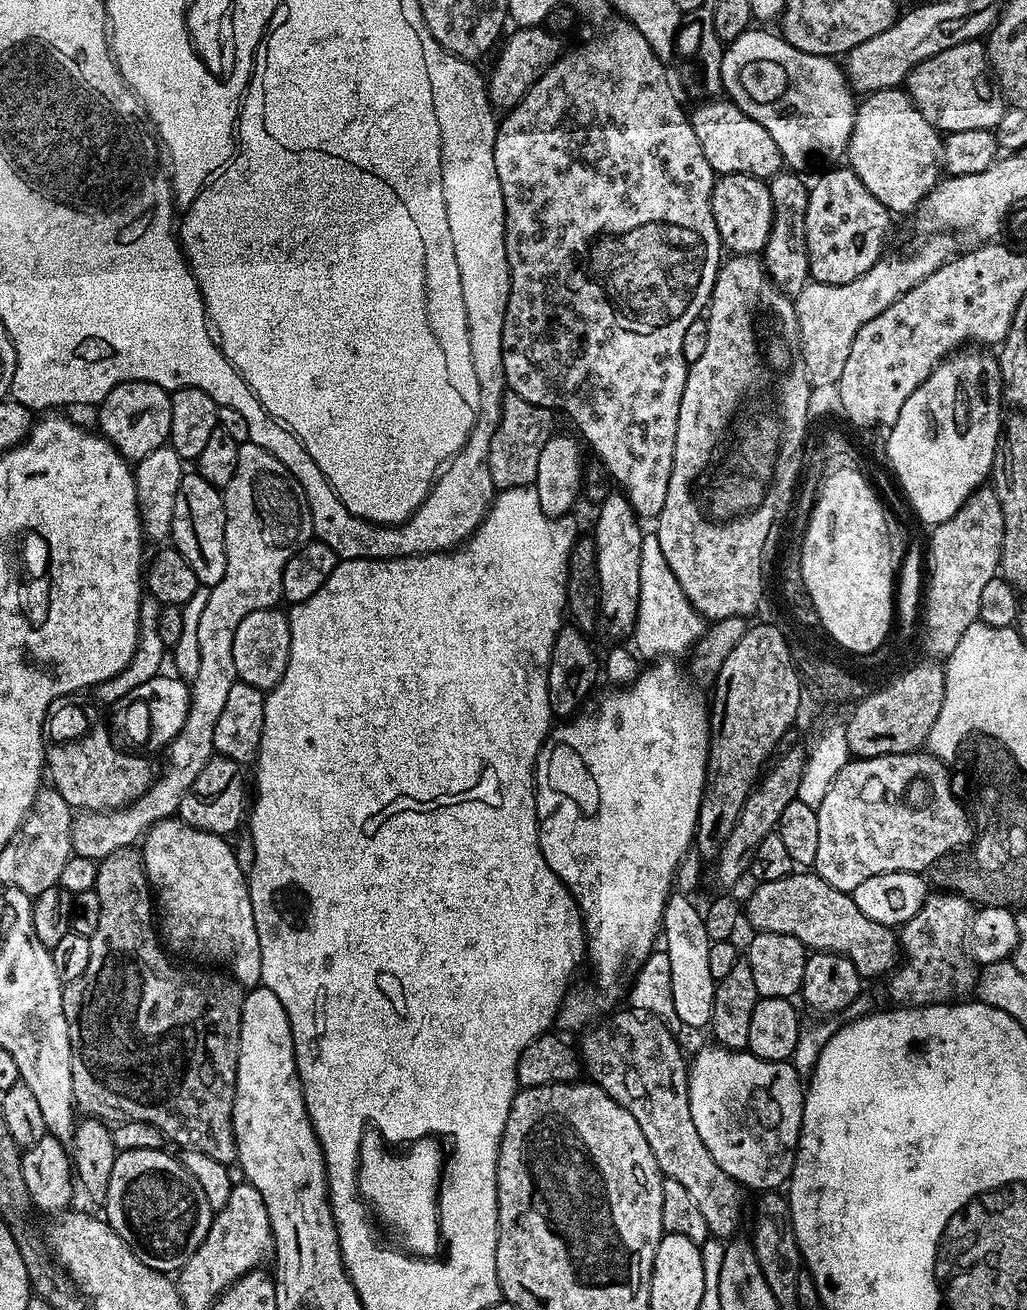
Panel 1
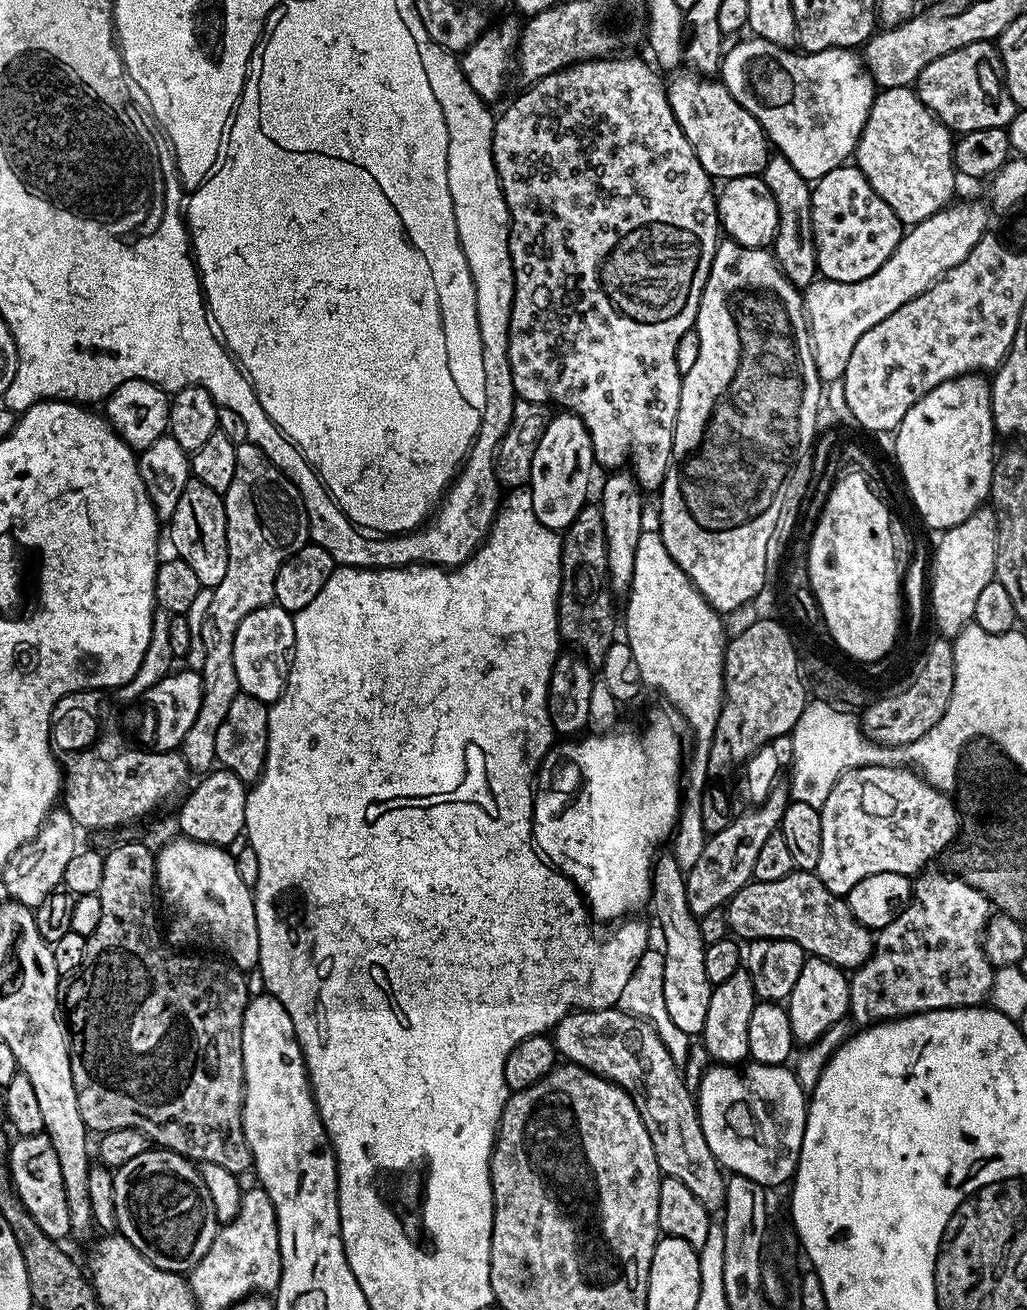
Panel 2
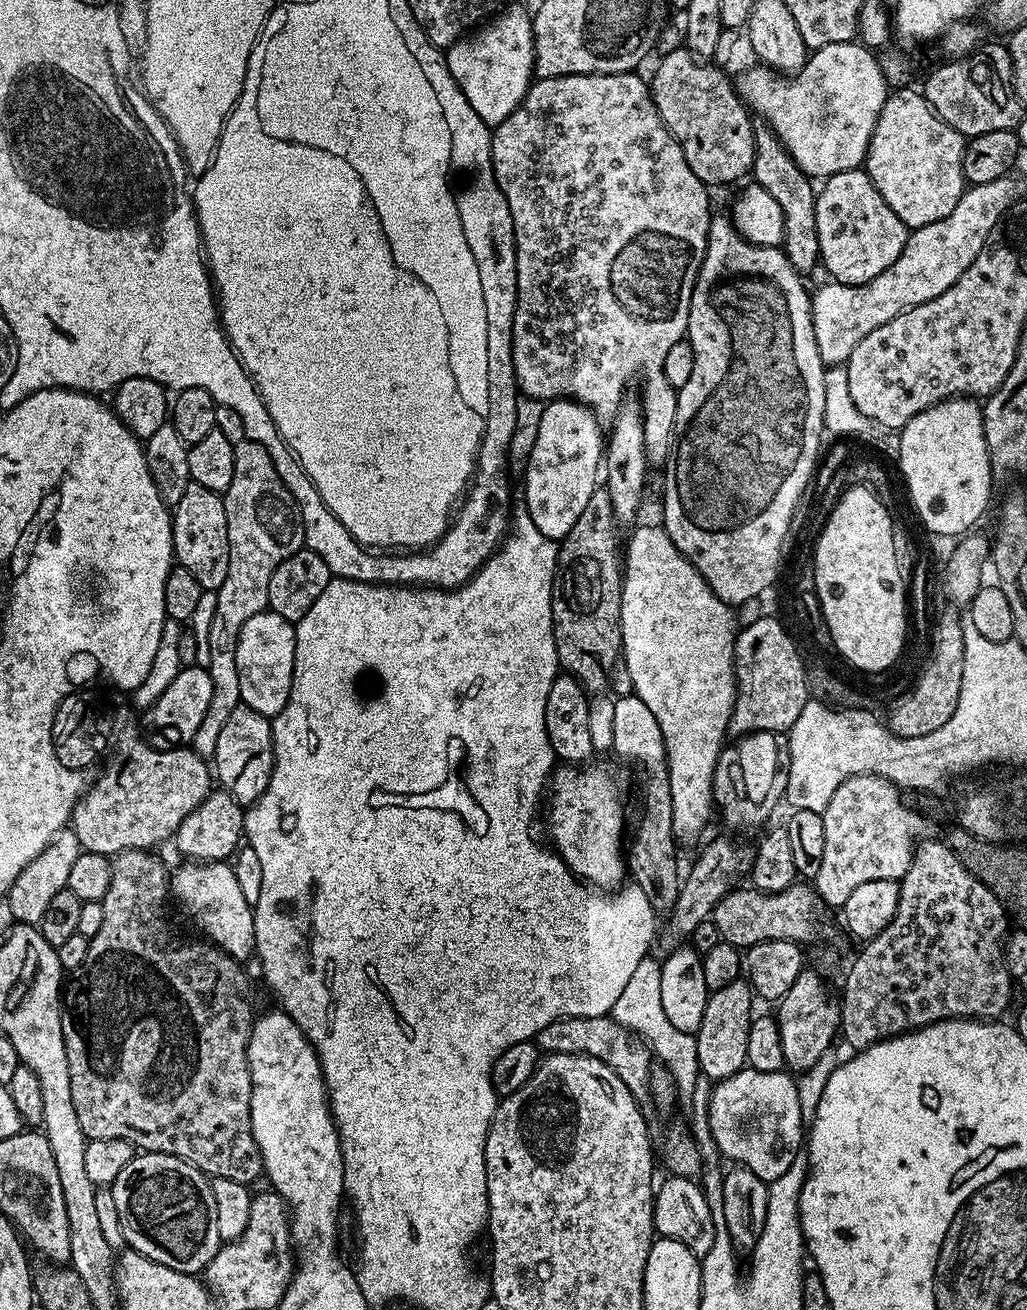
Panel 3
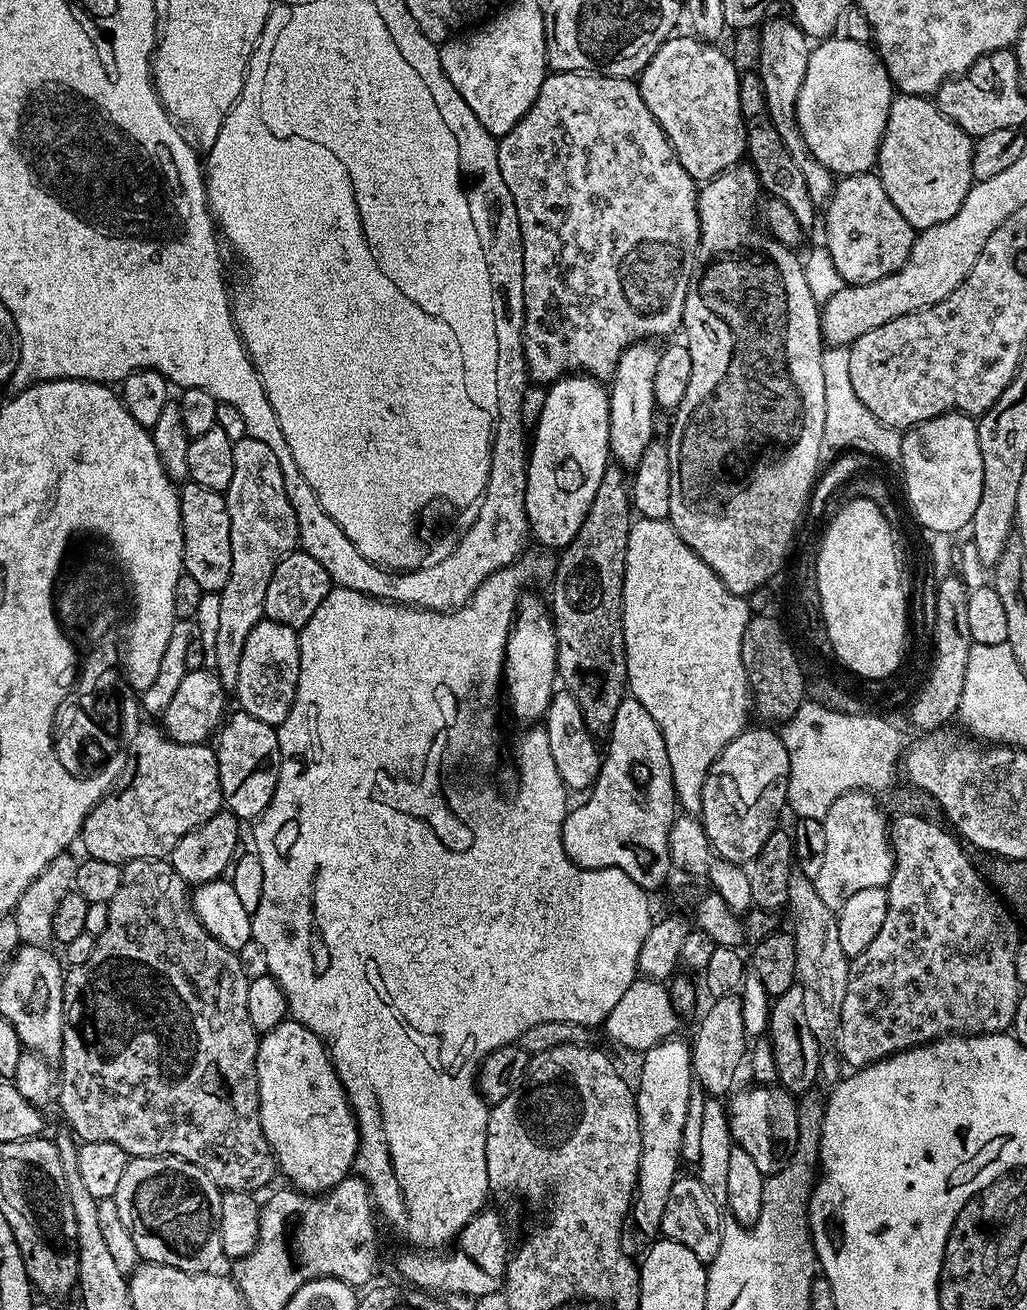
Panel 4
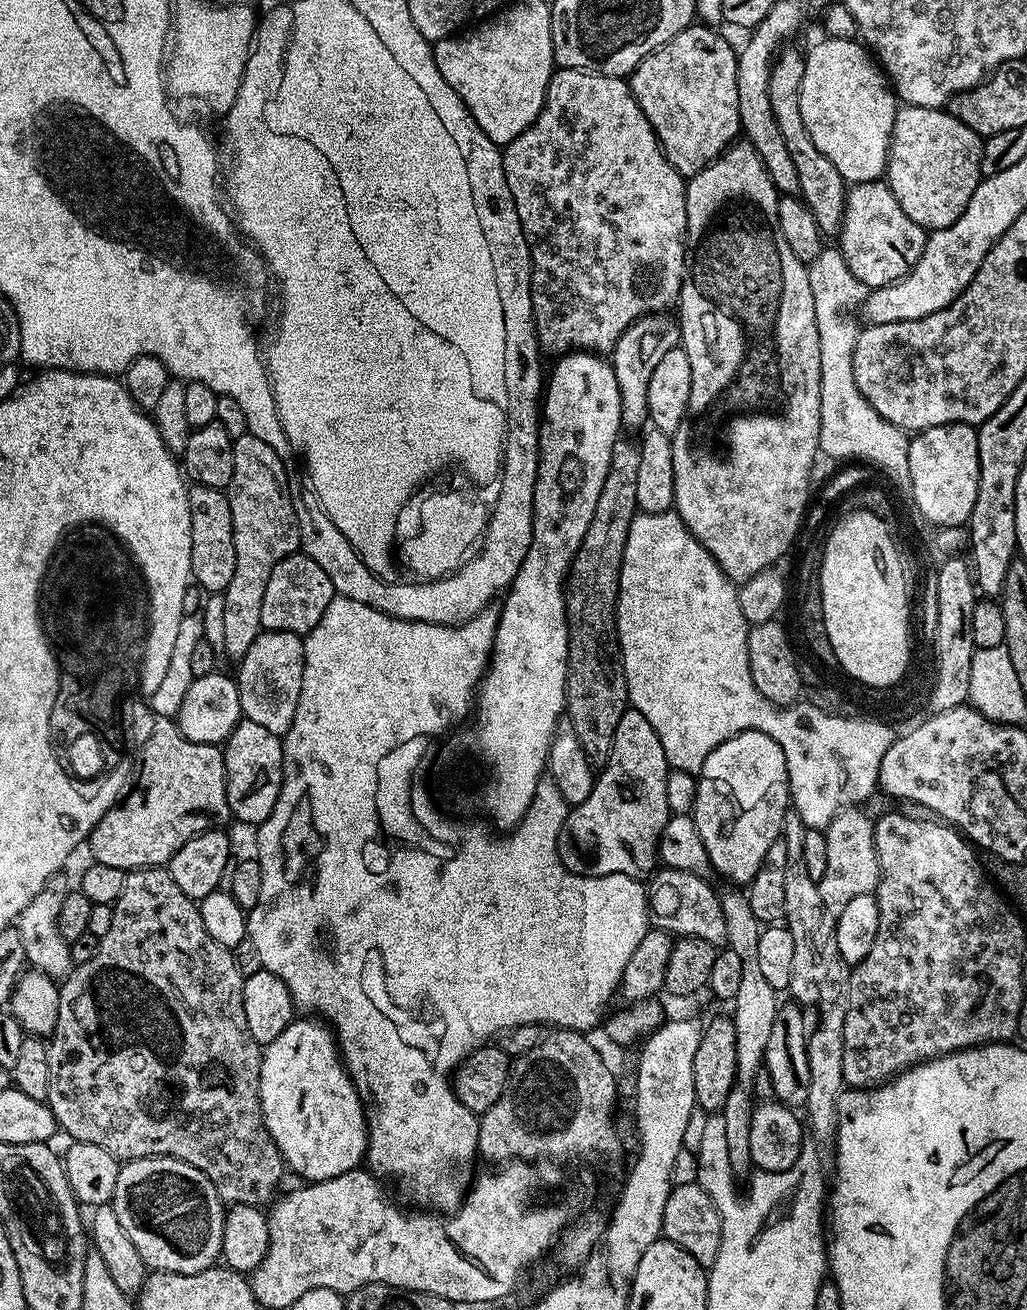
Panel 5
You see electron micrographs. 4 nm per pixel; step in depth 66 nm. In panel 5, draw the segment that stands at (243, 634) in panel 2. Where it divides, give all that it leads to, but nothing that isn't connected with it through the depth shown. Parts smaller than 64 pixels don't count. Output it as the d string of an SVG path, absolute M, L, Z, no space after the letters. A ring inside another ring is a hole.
M261 631L259 636L254 638L254 642L250 642L250 650L246 650L246 654L238 662L240 673L235 673L234 679L238 690L240 691L240 710L243 719L250 722L258 722L258 726L262 726L265 730L270 730L275 736L283 737L285 732L290 730L290 726L294 722L294 710L298 710L298 694L302 694L302 670L304 669L304 641L295 632L270 632Z

